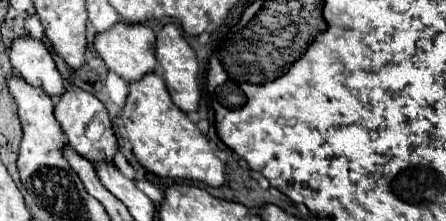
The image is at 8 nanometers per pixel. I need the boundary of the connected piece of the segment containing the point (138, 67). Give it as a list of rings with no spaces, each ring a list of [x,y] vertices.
[[[119,21],[111,29],[107,29],[103,33],[97,33],[93,45],[95,45],[97,53],[103,57],[103,61],[107,63],[107,69],[117,73],[125,81],[137,81],[145,73],[155,71],[155,65],[157,65],[157,59],[155,59],[155,33],[143,23]]]

